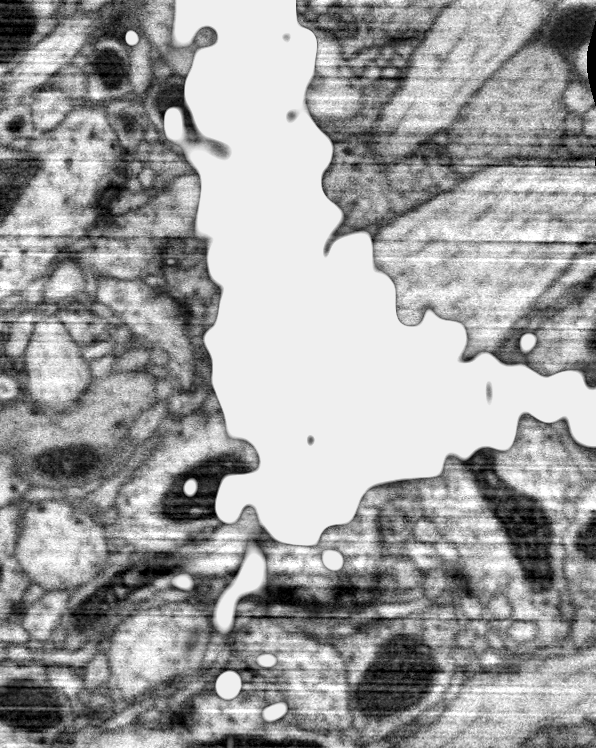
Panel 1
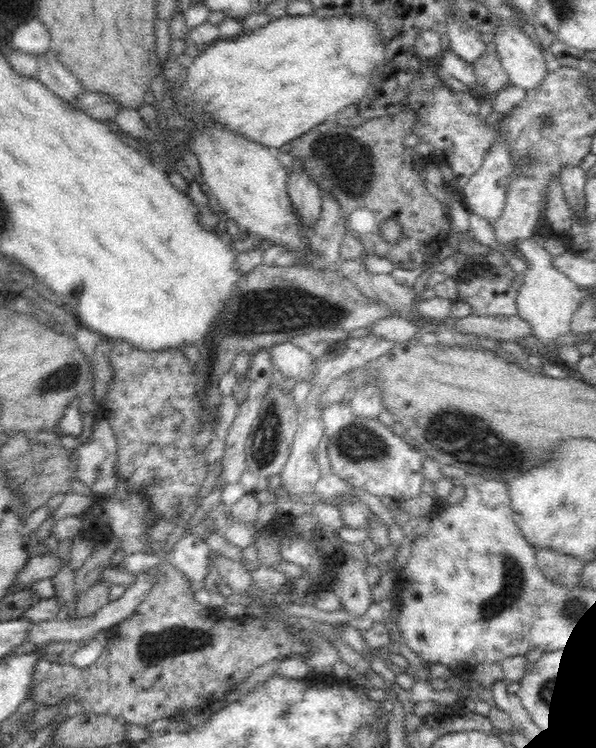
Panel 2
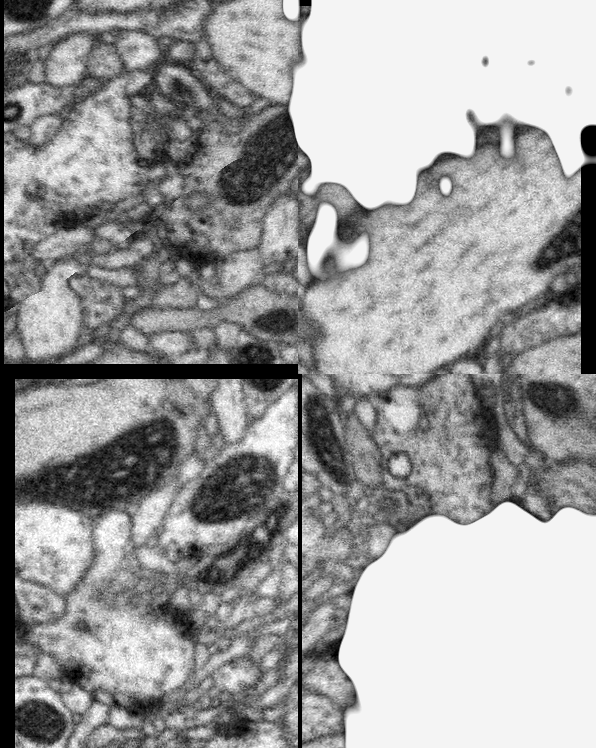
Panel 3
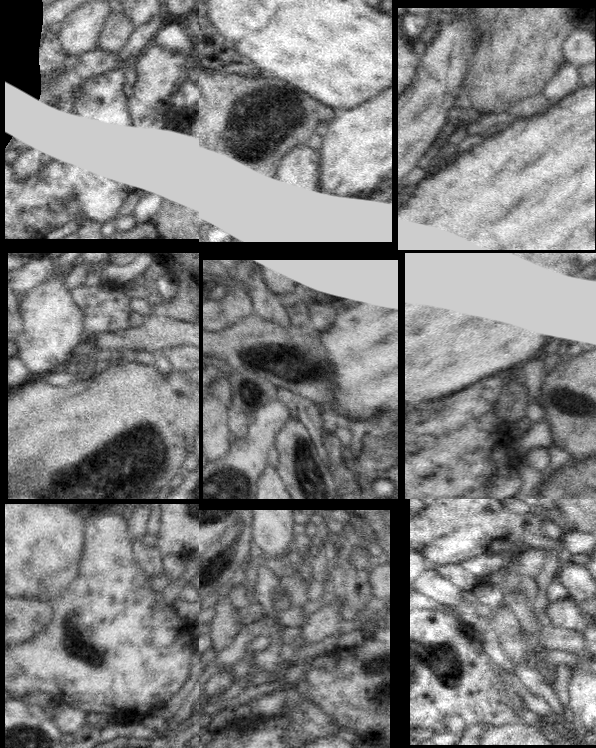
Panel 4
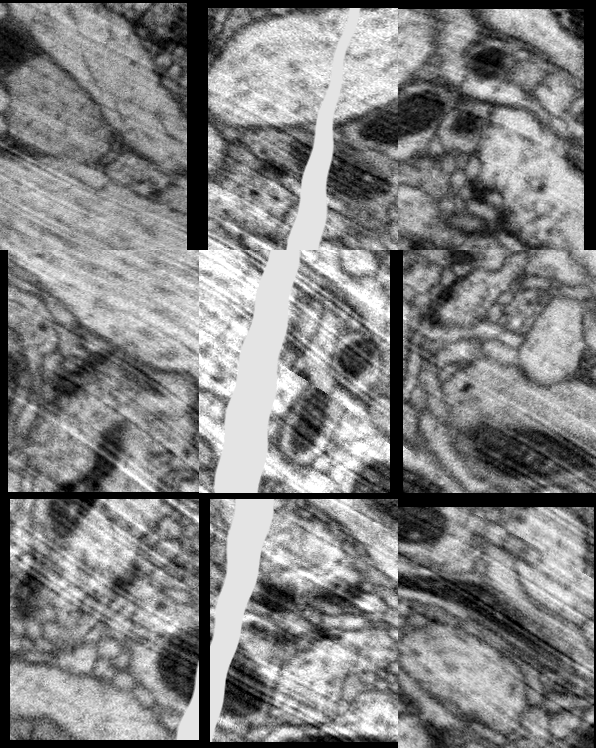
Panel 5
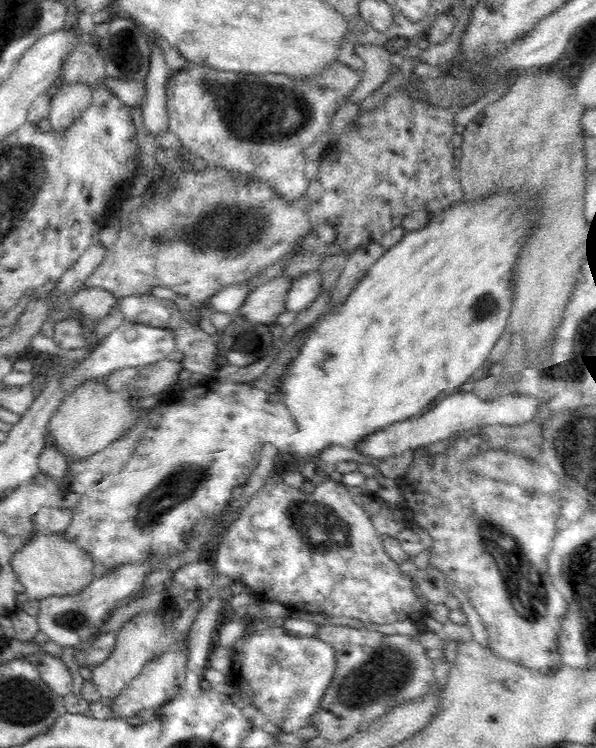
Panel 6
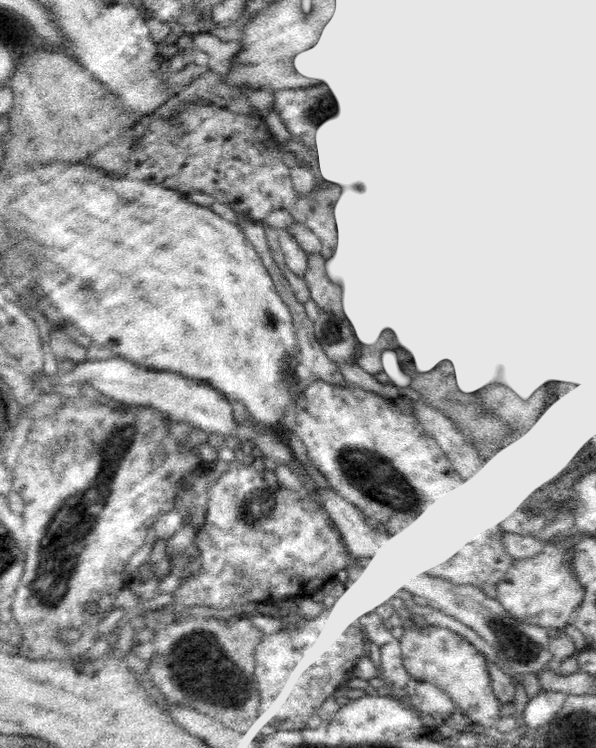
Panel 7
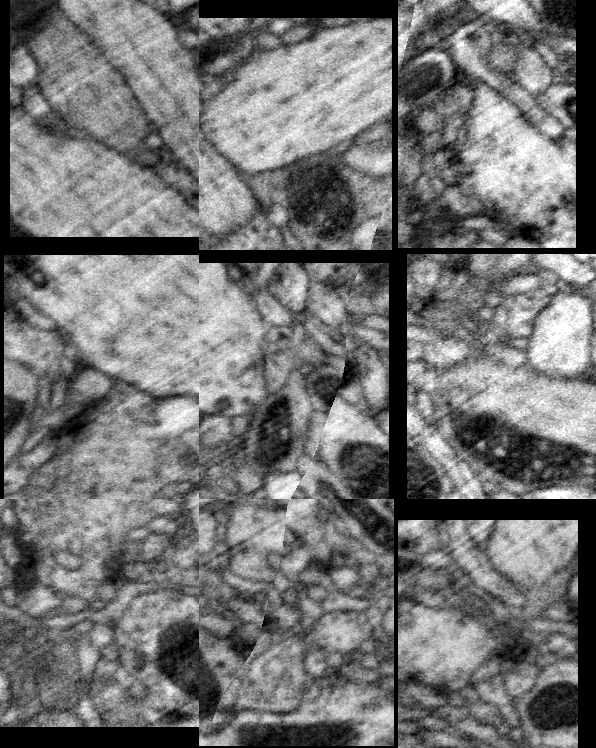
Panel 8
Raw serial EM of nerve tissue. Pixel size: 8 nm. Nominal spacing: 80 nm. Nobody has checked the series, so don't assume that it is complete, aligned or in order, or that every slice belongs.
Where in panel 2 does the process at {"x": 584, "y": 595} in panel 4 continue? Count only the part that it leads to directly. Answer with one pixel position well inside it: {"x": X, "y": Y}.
{"x": 39, "y": 567}

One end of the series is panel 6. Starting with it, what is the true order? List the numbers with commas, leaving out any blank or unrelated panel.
6, 7, 1, 5, 8, 3, 4, 2

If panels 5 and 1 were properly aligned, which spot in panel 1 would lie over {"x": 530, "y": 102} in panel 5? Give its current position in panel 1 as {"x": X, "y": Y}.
{"x": 76, "y": 105}

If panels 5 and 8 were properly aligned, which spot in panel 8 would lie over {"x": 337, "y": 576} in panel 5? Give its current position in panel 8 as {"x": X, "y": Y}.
{"x": 315, "y": 549}

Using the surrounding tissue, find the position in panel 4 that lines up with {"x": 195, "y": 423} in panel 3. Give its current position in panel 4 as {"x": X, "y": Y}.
{"x": 182, "y": 424}

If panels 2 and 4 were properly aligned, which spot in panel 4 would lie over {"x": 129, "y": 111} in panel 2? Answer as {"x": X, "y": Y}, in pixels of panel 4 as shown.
{"x": 487, "y": 107}

